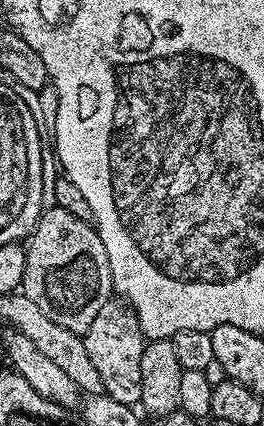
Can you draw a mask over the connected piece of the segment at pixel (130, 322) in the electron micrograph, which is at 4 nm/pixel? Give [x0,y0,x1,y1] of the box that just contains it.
[82,301,144,407]

